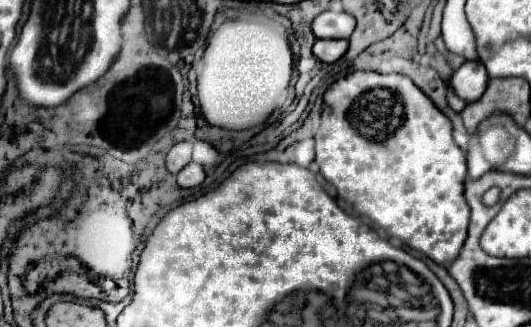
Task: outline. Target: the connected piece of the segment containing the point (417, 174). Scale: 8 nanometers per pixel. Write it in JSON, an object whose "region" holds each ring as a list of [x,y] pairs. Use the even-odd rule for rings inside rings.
{"region":[[[356,71],[332,83],[324,93],[324,103],[322,123],[314,135],[316,163],[324,179],[374,225],[386,229],[392,237],[398,237],[404,245],[424,253],[438,265],[448,265],[464,245],[470,217],[464,199],[466,155],[454,145],[450,119],[406,75]]]}

